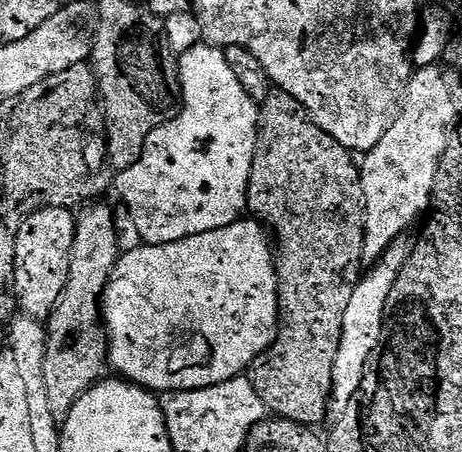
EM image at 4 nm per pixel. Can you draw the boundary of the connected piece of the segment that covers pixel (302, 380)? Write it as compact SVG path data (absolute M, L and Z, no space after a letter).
M273 91L264 104L260 106L261 123L257 135L257 150L253 160L253 170L249 176L249 205L255 207L261 214L259 220L262 225L271 230L275 238L275 260L277 263L277 298L281 303L281 316L277 326L277 338L269 344L265 352L253 360L247 370L249 382L255 391L265 400L266 406L276 416L287 421L294 421L300 425L317 427L317 424L331 413L333 400L333 372L335 371L335 357L339 355L339 343L343 335L343 315L347 315L347 303L351 303L351 295L363 276L363 262L365 261L365 192L361 182L361 170L358 162L353 162L354 154L343 143L339 143L331 135L327 135L325 125L316 125L313 116L291 95L280 91Z

